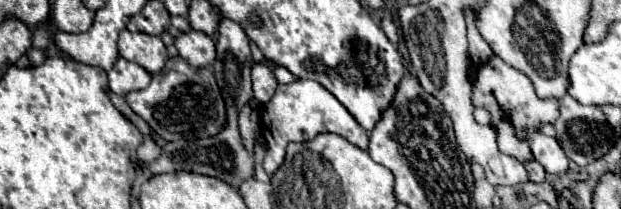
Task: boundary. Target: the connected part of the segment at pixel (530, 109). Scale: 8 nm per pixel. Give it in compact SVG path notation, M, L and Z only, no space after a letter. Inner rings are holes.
M492 57L486 65L478 69L478 79L474 85L474 95L472 95L474 105L482 105L490 111L492 115L492 127L498 133L498 147L502 153L518 157L522 163L532 157L530 147L526 145L526 127L538 129L540 123L554 123L558 119L558 101L542 101L534 93L532 81L518 69L506 65L500 57Z

